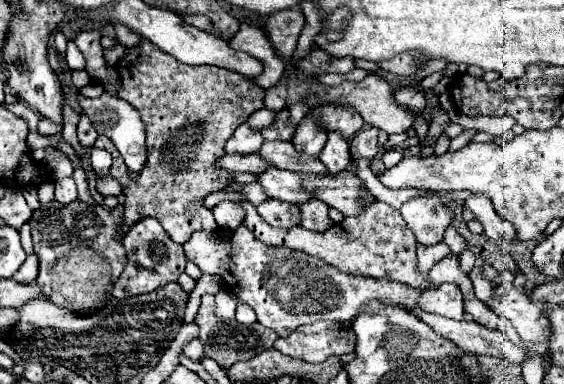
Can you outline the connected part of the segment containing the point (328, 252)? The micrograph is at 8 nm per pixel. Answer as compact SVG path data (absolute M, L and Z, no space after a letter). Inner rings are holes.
M248 201L240 203L246 209L246 219L244 225L260 237L260 241L268 245L284 245L288 249L300 249L308 255L316 255L330 265L336 265L338 269L344 269L344 273L356 273L356 275L366 275L366 277L386 277L394 279L406 285L412 285L414 289L426 291L426 289L438 289L438 285L432 285L428 275L418 271L416 265L416 237L404 223L402 215L398 209L392 209L388 203L374 201L364 213L358 217L346 217L342 223L334 225L326 233L314 233L304 227L296 227L290 231L276 229L268 225L258 213L256 207Z

